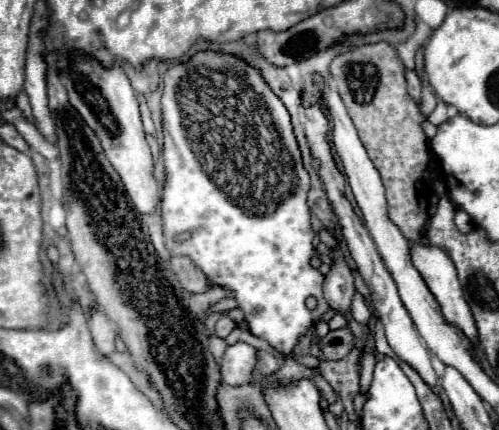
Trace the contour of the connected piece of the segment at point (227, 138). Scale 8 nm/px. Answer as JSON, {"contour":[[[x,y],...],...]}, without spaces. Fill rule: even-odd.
{"contour":[[[213,51],[197,53],[189,63],[177,63],[165,73],[161,105],[165,137],[161,217],[169,253],[189,255],[213,285],[231,291],[245,311],[253,335],[267,339],[285,355],[291,353],[297,339],[311,323],[321,319],[329,305],[321,293],[323,275],[309,265],[315,237],[307,207],[309,175],[301,163],[285,105],[267,87],[257,69],[233,55],[219,55]],[[181,233],[187,233],[189,237],[177,241],[177,235]],[[309,297],[317,299],[313,309],[307,307]]]}

